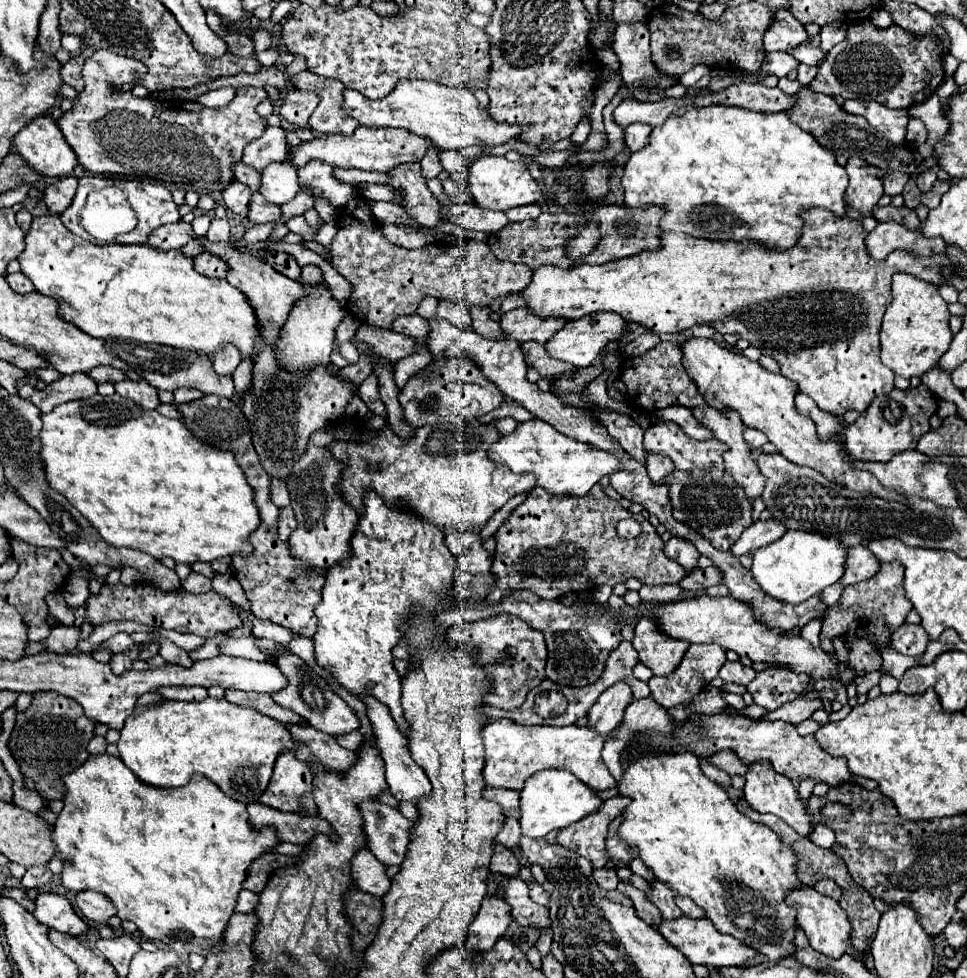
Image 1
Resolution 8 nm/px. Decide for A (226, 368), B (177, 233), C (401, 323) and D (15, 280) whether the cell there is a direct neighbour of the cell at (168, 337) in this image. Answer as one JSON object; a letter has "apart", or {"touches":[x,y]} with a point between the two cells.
{"A":{"touches":[232,347]},"B":{"touches":[162,249]},"C":"apart","D":{"touches":[28,279]}}

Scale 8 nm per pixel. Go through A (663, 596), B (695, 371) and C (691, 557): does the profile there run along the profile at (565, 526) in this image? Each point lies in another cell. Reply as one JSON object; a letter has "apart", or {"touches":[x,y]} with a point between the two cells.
{"A":{"touches":[660,584]},"B":"apart","C":{"touches":[673,559]}}

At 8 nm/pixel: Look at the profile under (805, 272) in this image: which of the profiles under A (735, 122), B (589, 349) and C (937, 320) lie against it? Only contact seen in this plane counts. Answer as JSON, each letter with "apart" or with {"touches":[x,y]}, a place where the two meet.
{"A":{"touches":[758,240]},"B":{"touches":[603,311]},"C":{"touches":[887,307]}}

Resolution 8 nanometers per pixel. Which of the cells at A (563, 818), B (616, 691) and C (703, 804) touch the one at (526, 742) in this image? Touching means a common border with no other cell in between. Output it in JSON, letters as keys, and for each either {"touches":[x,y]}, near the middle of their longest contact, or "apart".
{"A":{"touches":[559,769]},"B":{"touches":[595,731]},"C":{"touches":[605,764]}}

